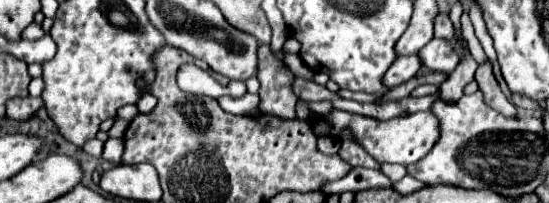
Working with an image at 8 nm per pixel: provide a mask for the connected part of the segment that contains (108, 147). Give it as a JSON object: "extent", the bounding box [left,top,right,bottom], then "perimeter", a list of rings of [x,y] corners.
{"extent":[102,139,122,165],"perimeter":[[[108,139],[104,143],[104,153],[102,157],[114,165],[122,163],[122,139]]]}

